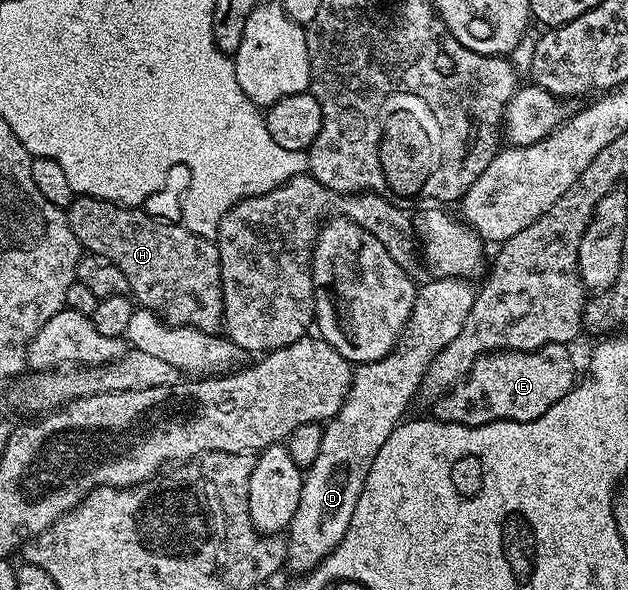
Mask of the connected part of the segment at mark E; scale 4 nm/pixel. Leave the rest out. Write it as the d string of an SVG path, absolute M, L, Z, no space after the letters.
M549 343L541 351L492 351L479 357L474 368L466 374L465 381L453 386L437 400L439 420L447 423L495 423L496 421L516 421L527 423L536 421L536 417L549 415L561 399L574 388L574 359L570 356L571 348L565 343Z

